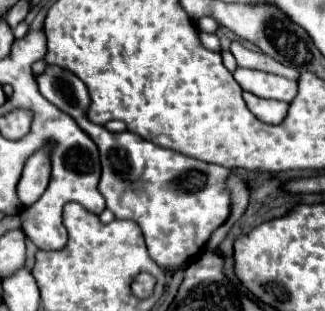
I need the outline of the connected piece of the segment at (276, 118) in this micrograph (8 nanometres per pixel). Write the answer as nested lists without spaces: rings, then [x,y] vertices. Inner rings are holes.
[[[244,93],[244,101],[246,101],[248,109],[264,123],[278,125],[284,121],[284,117],[288,113],[288,103],[284,103],[284,101],[262,99],[262,97],[256,97],[252,93]]]

